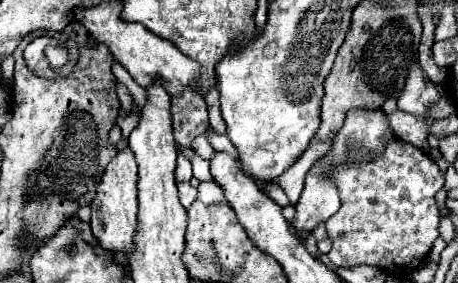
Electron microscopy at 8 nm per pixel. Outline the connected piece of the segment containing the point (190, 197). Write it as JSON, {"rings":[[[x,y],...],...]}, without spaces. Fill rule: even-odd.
{"rings":[[[179,182],[179,200],[183,208],[189,208],[195,198],[197,198],[197,188],[191,186],[191,182]]]}

